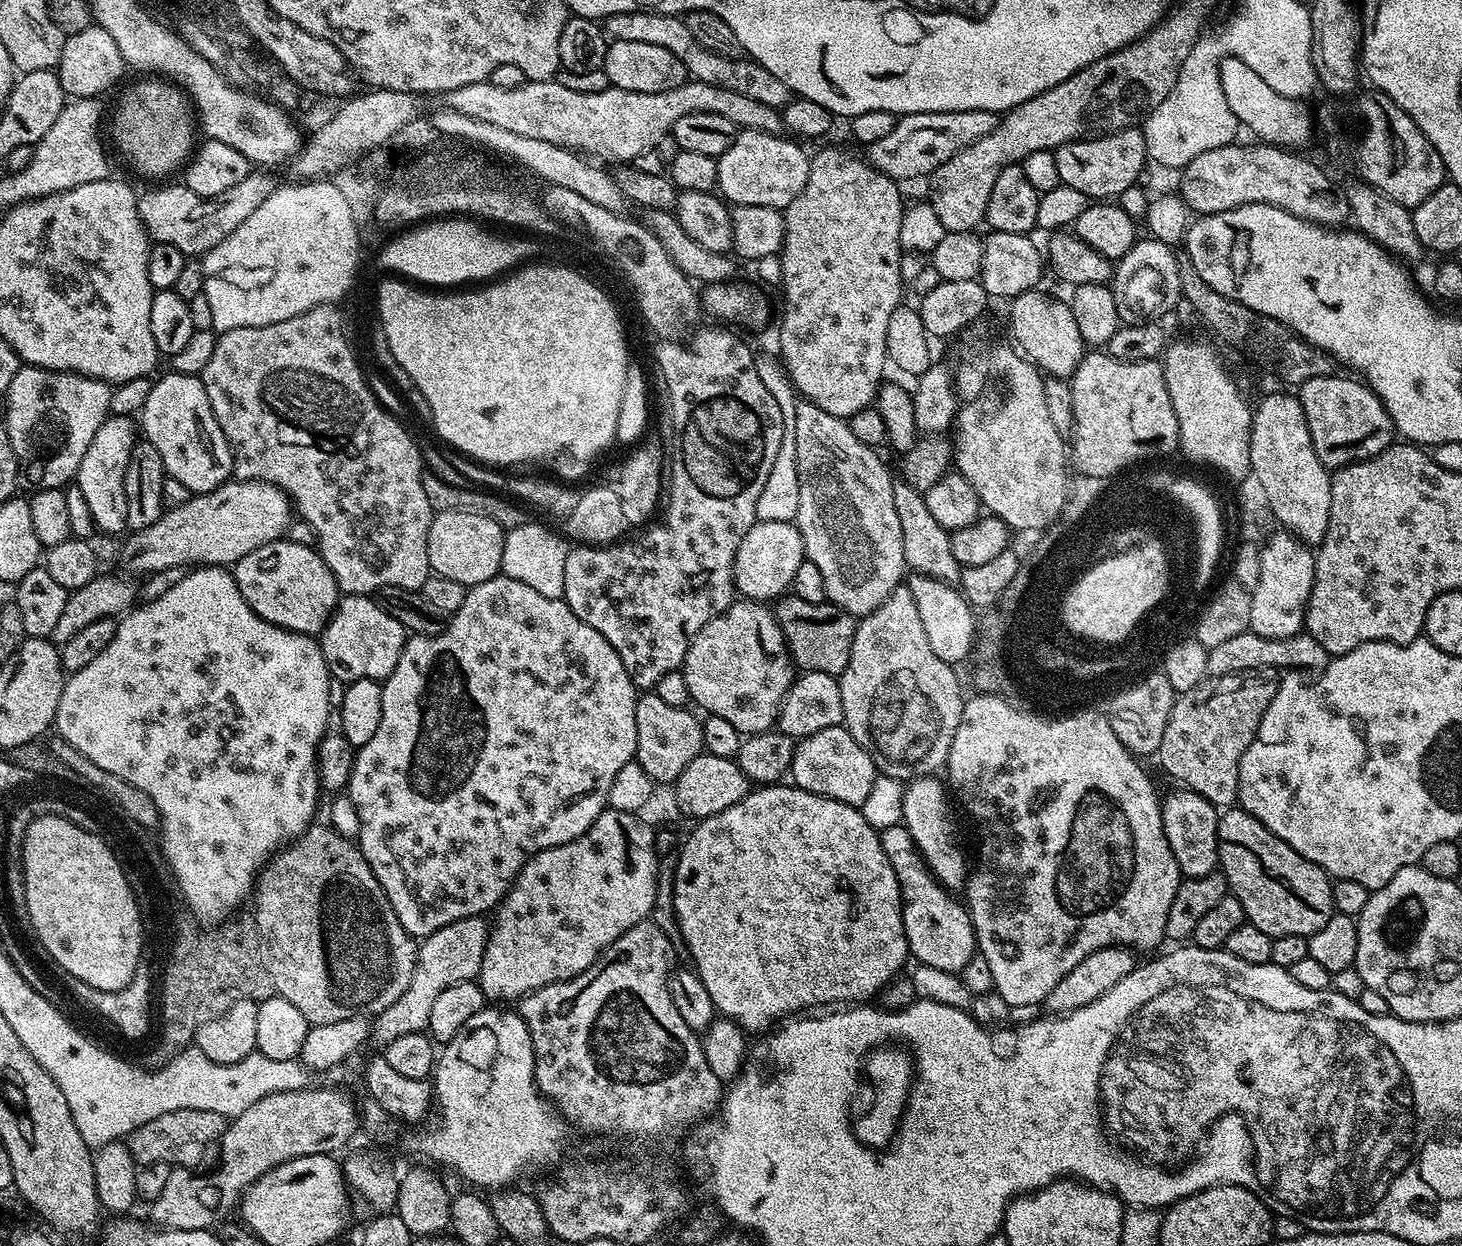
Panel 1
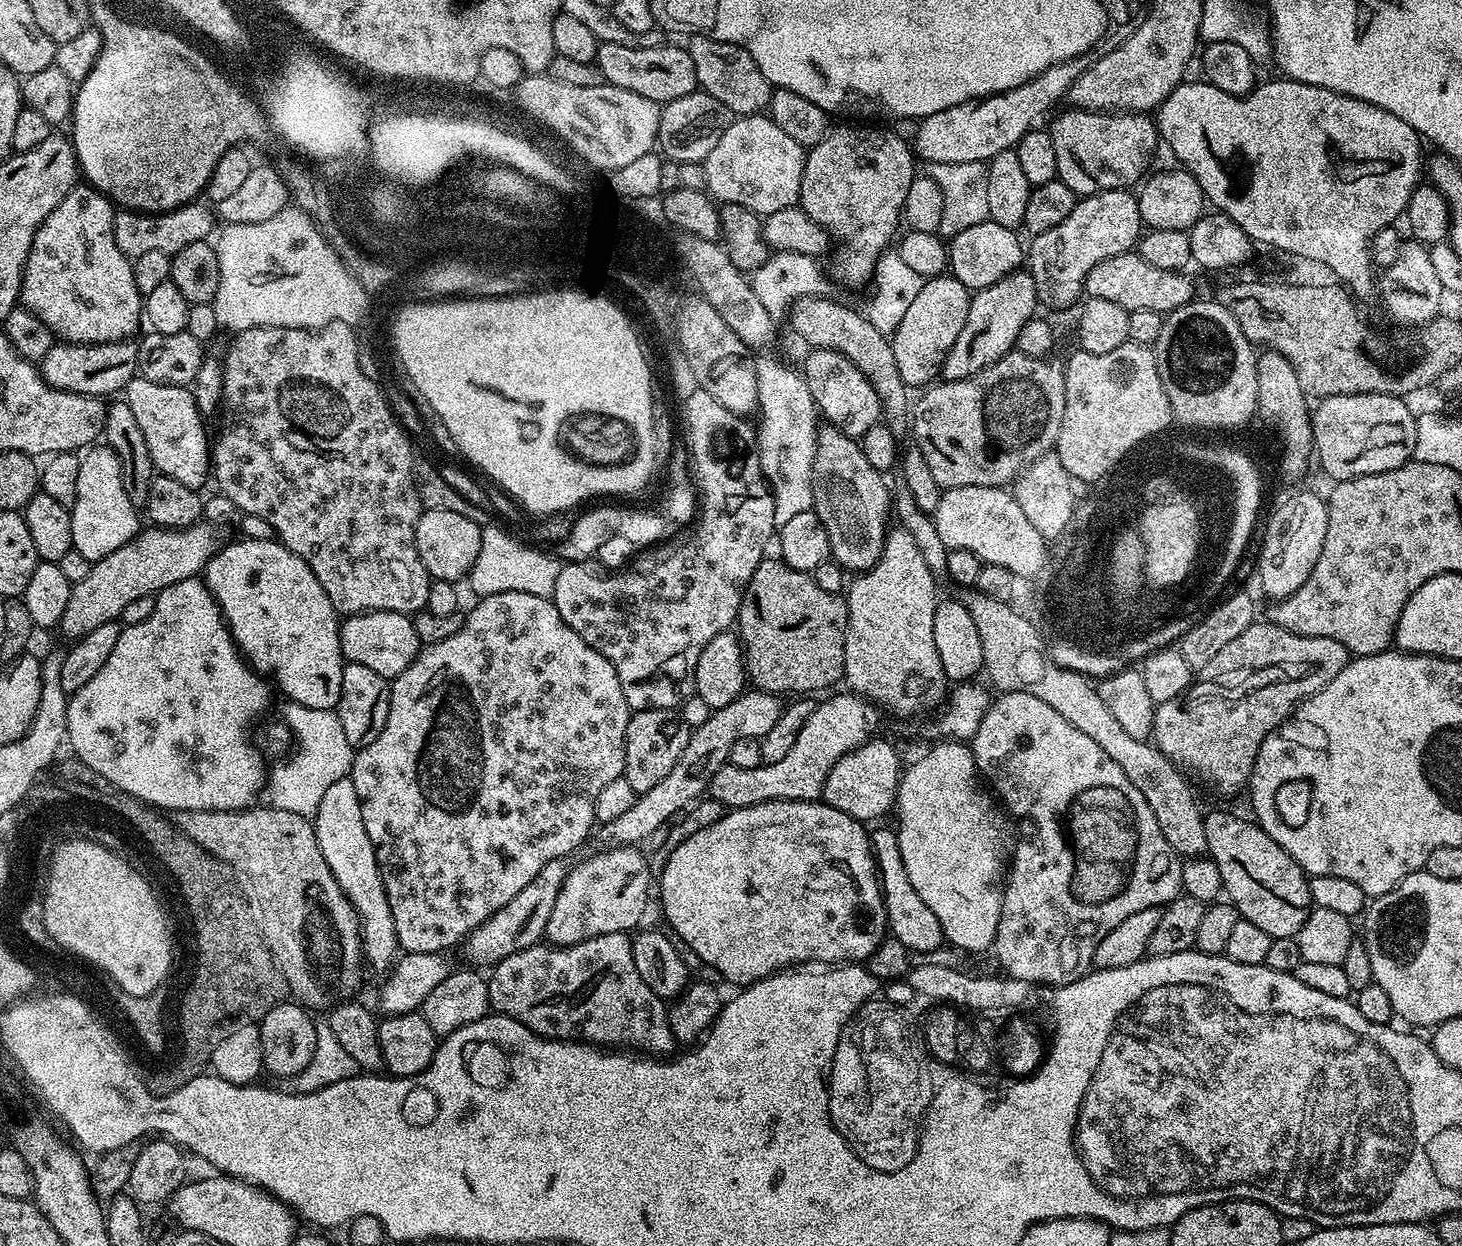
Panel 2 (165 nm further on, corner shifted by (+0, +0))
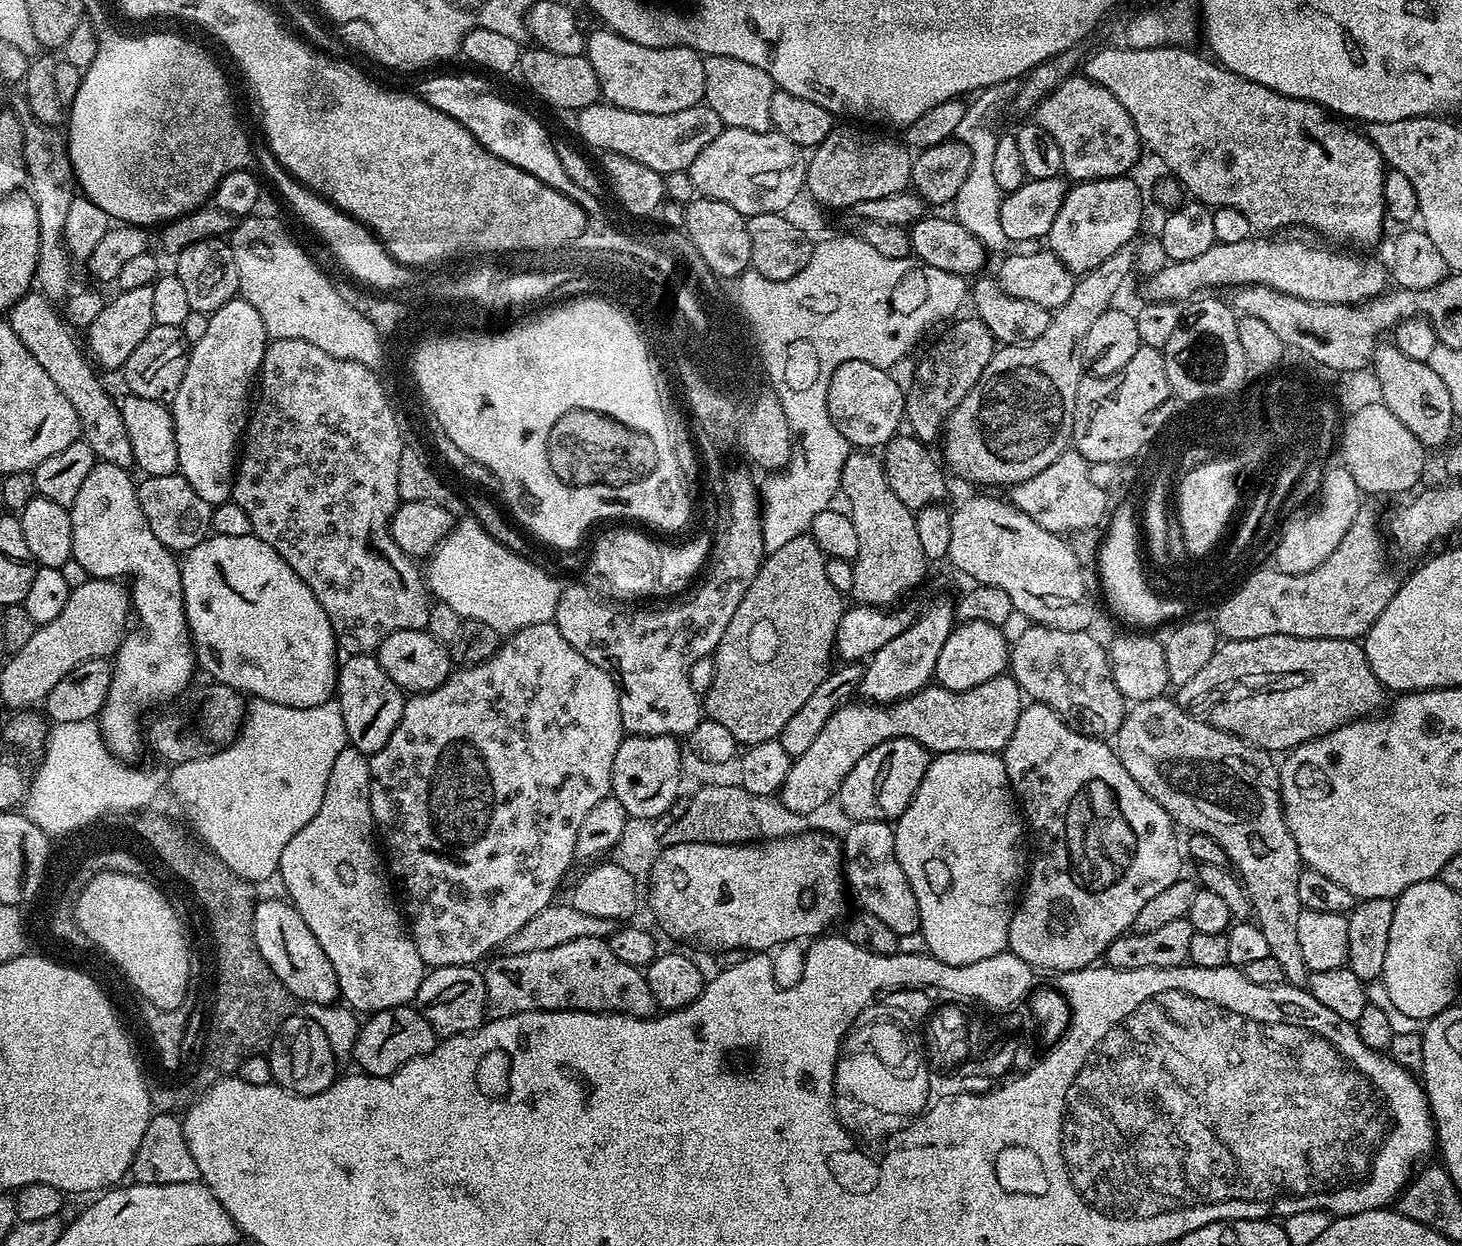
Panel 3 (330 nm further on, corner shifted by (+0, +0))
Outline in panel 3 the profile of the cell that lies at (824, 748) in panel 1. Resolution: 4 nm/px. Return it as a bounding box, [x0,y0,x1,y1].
[838,738,930,822]

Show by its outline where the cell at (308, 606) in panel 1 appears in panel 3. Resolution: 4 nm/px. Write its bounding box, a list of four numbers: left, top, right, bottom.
[180,534,338,708]

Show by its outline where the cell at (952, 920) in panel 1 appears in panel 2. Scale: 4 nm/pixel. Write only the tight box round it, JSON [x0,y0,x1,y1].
[870,827,945,952]

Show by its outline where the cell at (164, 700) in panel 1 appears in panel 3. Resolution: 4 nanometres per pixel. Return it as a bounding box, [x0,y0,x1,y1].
[70,462,194,762]

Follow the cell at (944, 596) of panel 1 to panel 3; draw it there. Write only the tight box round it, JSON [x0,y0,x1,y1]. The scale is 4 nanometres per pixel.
[935,620,1010,692]

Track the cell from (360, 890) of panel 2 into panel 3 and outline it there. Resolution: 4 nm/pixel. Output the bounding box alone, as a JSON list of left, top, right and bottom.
[278,746,426,1014]

